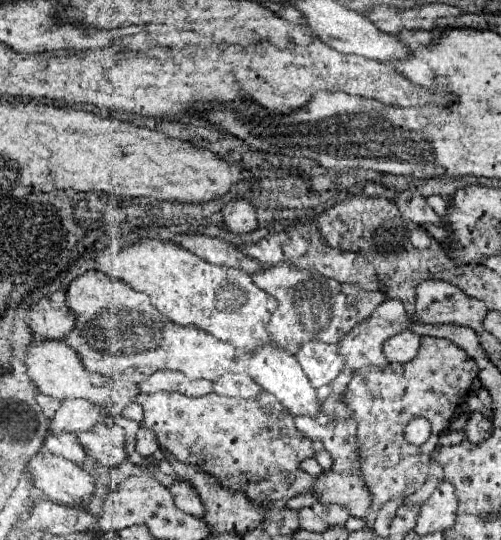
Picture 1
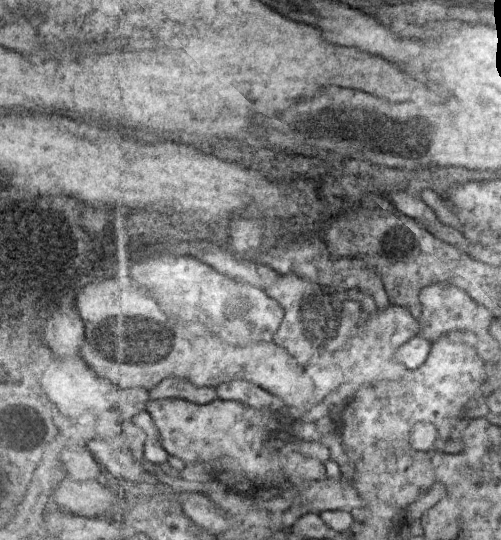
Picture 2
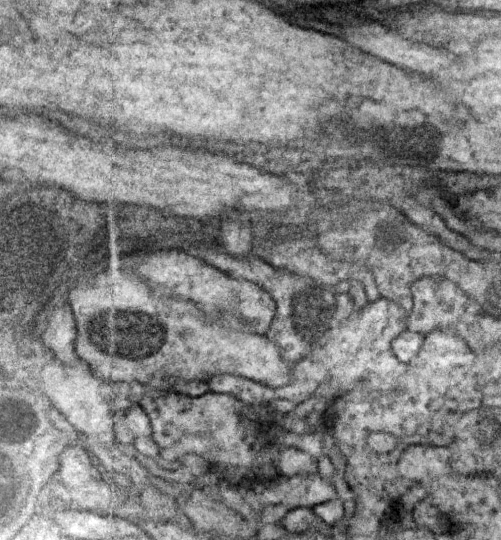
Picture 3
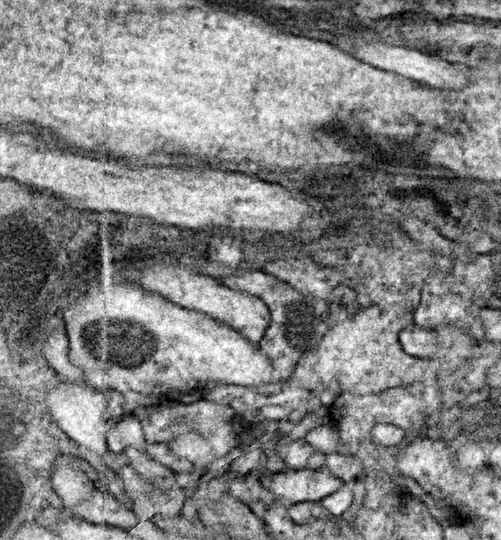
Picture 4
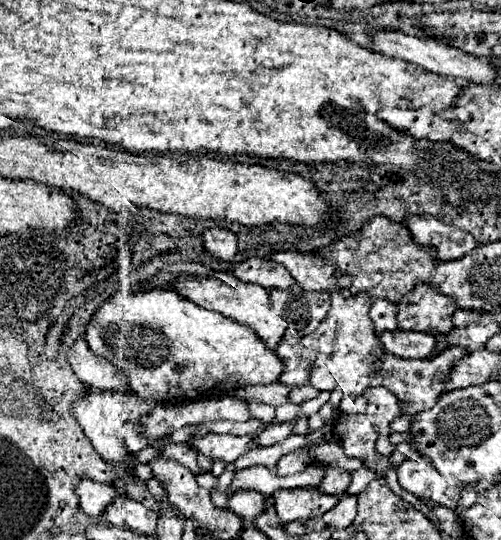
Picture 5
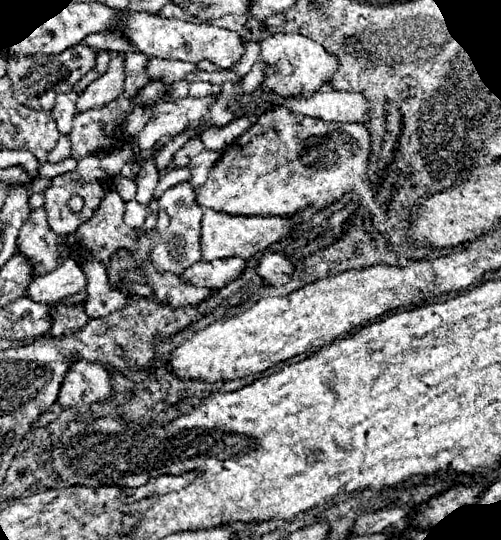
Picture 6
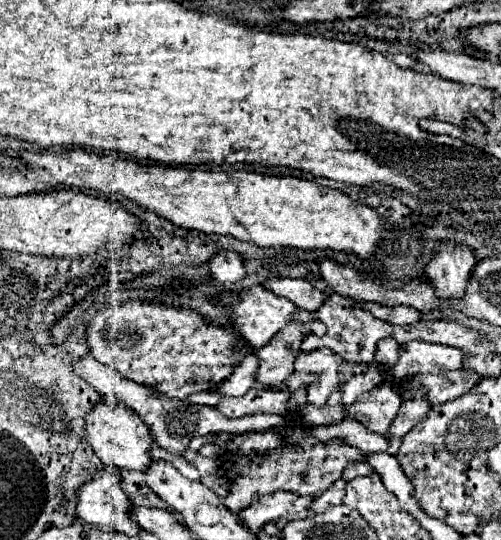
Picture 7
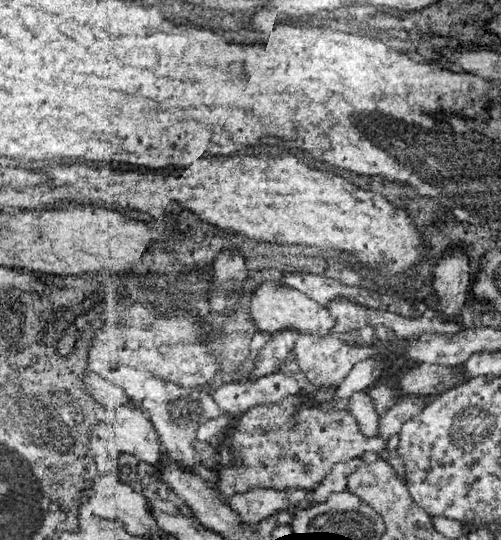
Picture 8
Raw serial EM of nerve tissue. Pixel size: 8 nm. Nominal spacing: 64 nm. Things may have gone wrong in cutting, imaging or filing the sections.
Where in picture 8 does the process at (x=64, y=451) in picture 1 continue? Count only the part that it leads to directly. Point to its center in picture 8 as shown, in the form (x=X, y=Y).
(x=109, y=498)

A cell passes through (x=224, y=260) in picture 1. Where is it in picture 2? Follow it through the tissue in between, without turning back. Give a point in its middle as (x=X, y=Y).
(x=255, y=273)

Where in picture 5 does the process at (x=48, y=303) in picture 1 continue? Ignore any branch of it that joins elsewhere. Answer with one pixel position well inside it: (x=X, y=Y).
(x=93, y=372)

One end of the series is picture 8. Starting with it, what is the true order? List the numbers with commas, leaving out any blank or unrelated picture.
8, 7, 6, 5, 4, 3, 2, 1

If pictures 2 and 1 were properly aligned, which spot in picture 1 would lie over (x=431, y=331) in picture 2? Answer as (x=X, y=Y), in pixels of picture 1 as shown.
(x=423, y=324)

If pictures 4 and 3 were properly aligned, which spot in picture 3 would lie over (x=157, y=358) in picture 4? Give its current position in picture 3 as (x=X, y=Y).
(x=165, y=350)

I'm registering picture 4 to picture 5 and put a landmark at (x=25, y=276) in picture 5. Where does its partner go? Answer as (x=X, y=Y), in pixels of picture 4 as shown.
(x=7, y=276)

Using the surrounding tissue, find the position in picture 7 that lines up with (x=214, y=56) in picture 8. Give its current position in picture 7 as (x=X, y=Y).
(x=218, y=46)

